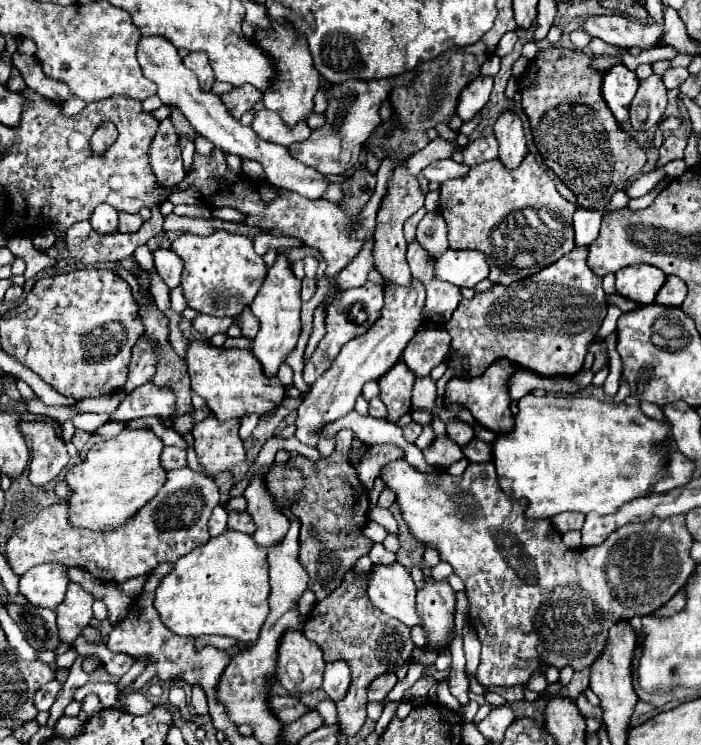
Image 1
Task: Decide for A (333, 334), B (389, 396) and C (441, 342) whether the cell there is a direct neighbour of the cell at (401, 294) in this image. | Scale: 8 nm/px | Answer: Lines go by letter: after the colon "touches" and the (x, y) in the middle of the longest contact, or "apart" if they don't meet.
A: touches (356, 336)
B: touches (388, 370)
C: touches (409, 340)

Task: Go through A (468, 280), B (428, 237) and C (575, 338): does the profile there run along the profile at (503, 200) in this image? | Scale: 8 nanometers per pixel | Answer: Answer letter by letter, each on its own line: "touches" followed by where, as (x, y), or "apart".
A: touches (478, 251)
B: touches (446, 226)
C: touches (536, 272)

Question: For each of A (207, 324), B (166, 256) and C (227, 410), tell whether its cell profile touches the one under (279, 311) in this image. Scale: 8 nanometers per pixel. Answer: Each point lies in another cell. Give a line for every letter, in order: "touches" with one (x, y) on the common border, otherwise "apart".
A: apart
B: touches (259, 287)
C: touches (261, 364)

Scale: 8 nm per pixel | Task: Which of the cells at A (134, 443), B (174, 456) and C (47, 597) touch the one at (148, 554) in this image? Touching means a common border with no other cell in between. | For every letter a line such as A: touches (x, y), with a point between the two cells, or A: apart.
A: touches (118, 526)
B: touches (176, 468)
C: touches (45, 563)

